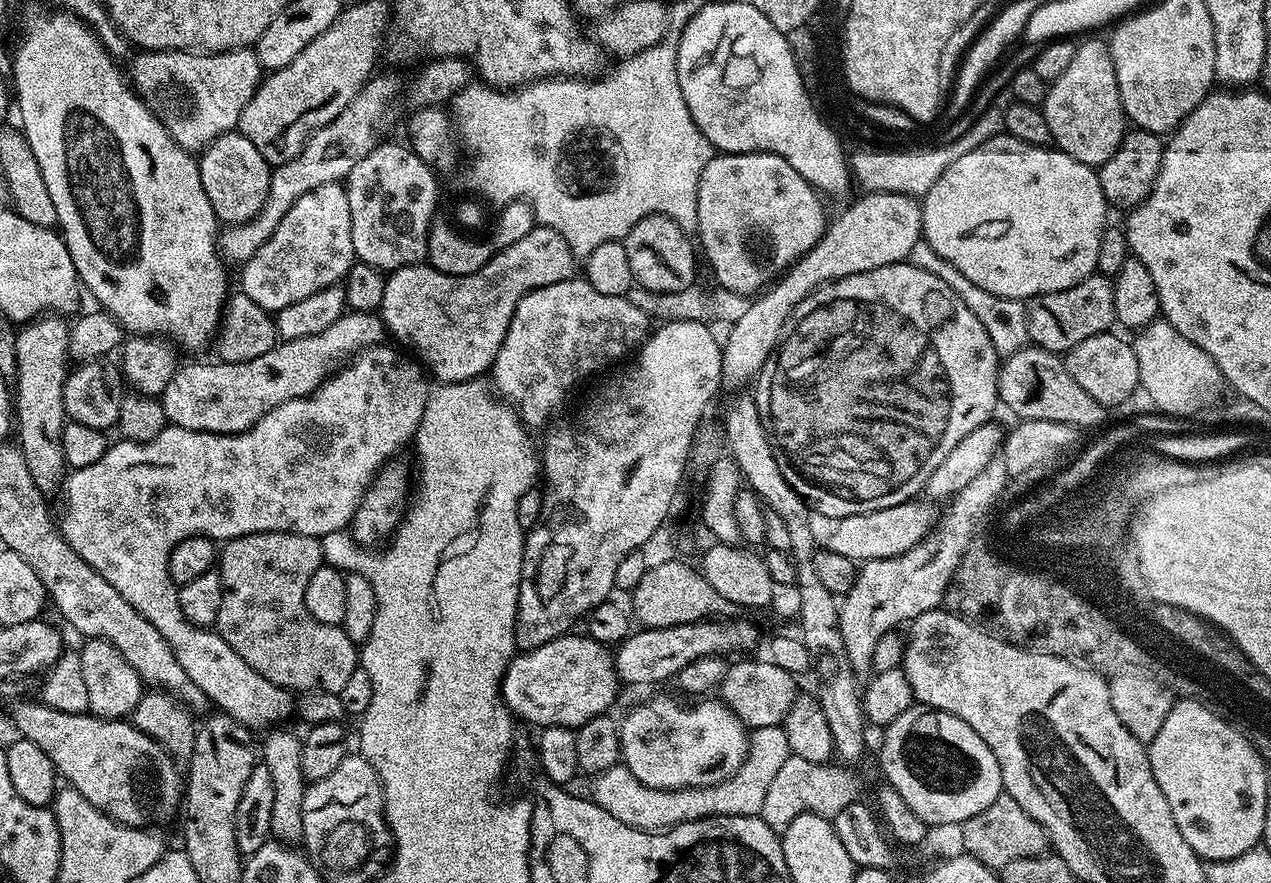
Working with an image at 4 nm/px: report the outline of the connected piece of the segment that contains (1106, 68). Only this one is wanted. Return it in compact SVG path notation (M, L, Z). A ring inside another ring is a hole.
M1103 39L1077 43L1070 67L1049 83L1042 107L1050 126L1052 144L1070 154L1070 158L1099 166L1116 153L1126 131L1126 117L1112 53Z

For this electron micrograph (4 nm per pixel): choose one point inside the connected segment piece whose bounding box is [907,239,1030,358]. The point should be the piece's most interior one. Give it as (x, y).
(1004, 319)

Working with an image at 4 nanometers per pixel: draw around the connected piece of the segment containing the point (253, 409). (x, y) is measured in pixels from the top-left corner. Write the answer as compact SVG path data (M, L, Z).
M345 311L334 326L326 326L322 334L314 334L310 338L296 338L277 342L266 354L259 358L250 358L250 362L237 364L184 364L176 369L174 378L170 378L170 386L166 386L162 397L165 418L169 425L199 432L244 432L253 428L263 416L270 414L274 406L282 406L282 402L297 400L303 396L311 396L319 392L324 381L332 375L334 366L347 362L364 348L374 348L385 343L386 327L376 312Z

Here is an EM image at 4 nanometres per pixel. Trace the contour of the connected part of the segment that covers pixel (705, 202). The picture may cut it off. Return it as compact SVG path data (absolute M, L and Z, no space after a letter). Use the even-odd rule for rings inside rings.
M772 152L713 155L712 160L706 162L706 170L702 170L702 178L698 182L696 232L700 236L699 247L703 257L705 254L708 258L719 287L751 297L783 276L792 264L820 241L824 229L828 227L830 220L824 217L823 202L821 193L808 184L794 166L790 166L786 158L775 156Z

